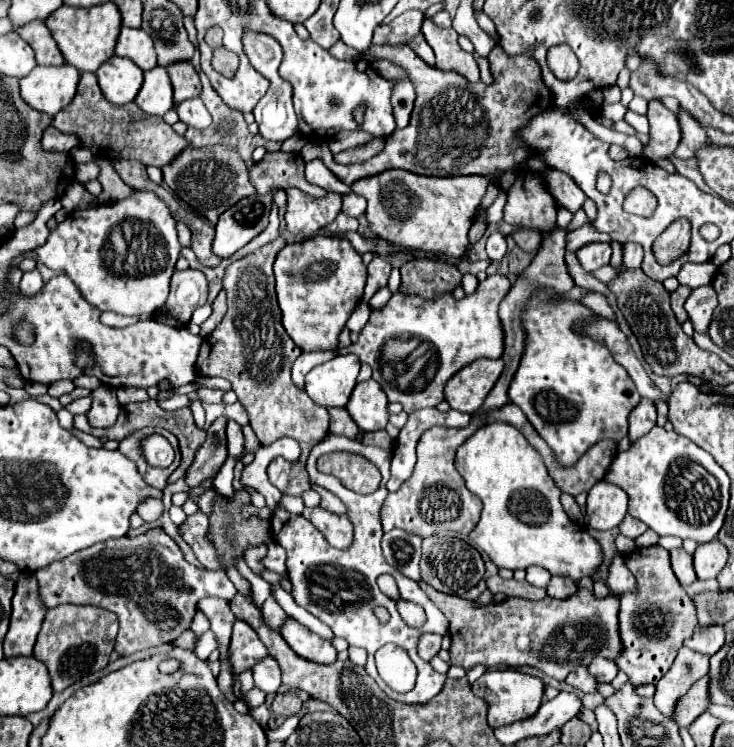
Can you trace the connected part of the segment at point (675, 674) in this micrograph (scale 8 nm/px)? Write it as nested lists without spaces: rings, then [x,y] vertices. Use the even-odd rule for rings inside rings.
[[[682,647],[678,651],[678,657],[670,671],[656,683],[654,693],[654,705],[664,713],[668,719],[672,719],[672,713],[676,709],[676,701],[700,679],[708,673],[708,655],[690,651]]]

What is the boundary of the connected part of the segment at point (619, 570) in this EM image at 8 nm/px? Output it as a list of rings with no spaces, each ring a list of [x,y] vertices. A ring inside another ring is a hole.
[[[620,553],[614,555],[614,559],[612,559],[608,571],[610,571],[610,573],[608,573],[606,583],[608,583],[608,587],[610,587],[612,593],[620,595],[620,593],[626,593],[626,591],[636,589],[636,579],[634,579],[634,575],[628,571],[628,567],[624,565],[624,557],[622,557]]]

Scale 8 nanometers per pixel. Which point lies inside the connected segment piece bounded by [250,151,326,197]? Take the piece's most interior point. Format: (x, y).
(279, 169)

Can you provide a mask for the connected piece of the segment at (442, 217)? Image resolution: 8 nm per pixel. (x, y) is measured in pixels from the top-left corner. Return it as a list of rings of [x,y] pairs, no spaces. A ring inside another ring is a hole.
[[[392,169],[356,181],[352,191],[366,197],[366,219],[374,235],[396,245],[462,257],[468,249],[468,229],[474,211],[488,183],[488,177],[424,177]]]

